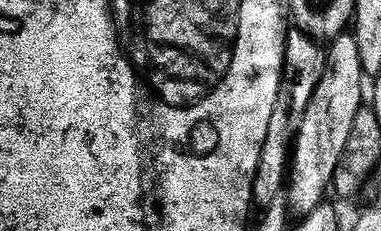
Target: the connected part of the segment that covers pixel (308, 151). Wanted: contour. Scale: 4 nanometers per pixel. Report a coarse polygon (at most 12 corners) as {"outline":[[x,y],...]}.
{"outline":[[353,32],[325,46],[326,70],[294,138],[291,214],[323,204],[363,108]]}

